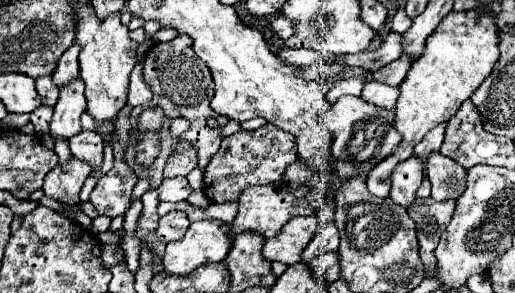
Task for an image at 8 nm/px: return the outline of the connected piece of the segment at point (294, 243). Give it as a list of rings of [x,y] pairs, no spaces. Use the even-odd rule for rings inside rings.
[[[293,217],[279,235],[271,237],[263,245],[263,255],[267,261],[281,261],[285,265],[299,263],[303,249],[313,239],[319,228],[318,219],[311,217]]]

